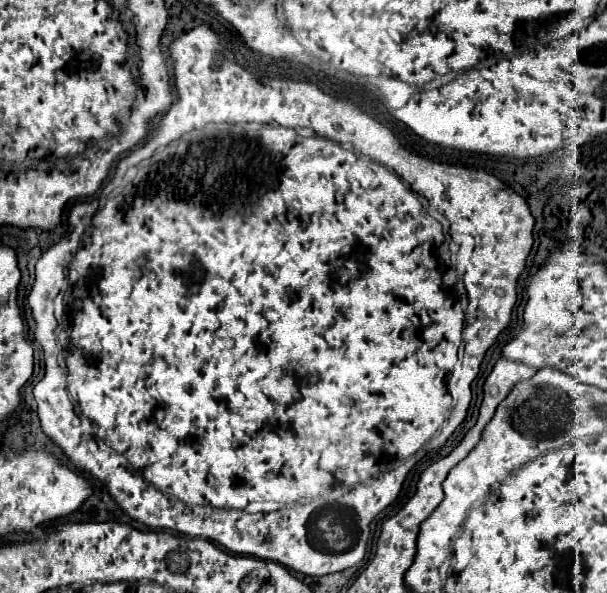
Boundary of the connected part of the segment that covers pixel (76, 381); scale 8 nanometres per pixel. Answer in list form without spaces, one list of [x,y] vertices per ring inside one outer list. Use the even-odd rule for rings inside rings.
[[[197,26],[197,28],[193,28],[193,30],[189,30],[189,32],[185,32],[185,34],[181,34],[181,36],[179,36],[179,38],[175,38],[175,40],[173,40],[173,42],[171,42],[171,44],[169,44],[169,56],[171,56],[171,60],[173,60],[173,74],[175,74],[175,90],[177,90],[177,102],[173,102],[173,106],[171,106],[171,108],[169,108],[169,112],[165,112],[165,114],[163,114],[163,116],[161,116],[161,120],[159,120],[159,124],[157,124],[157,126],[155,126],[155,128],[153,128],[153,132],[151,132],[151,136],[149,136],[149,138],[147,138],[147,142],[145,142],[145,144],[143,144],[143,146],[141,146],[141,148],[137,148],[137,150],[135,150],[135,152],[131,152],[131,154],[129,154],[129,156],[125,156],[125,158],[123,158],[123,160],[119,160],[119,164],[117,164],[117,170],[115,170],[115,176],[123,176],[123,174],[125,174],[125,172],[127,172],[127,168],[129,168],[129,166],[137,166],[137,164],[139,164],[139,162],[143,162],[143,160],[147,160],[147,158],[149,158],[149,156],[151,156],[151,154],[153,154],[153,152],[155,152],[155,150],[157,150],[157,148],[159,148],[159,146],[163,146],[163,148],[159,148],[159,150],[157,150],[157,152],[155,152],[155,154],[153,154],[153,156],[151,156],[151,158],[149,158],[149,166],[141,166],[141,168],[139,168],[139,172],[137,172],[137,176],[135,176],[135,178],[133,178],[133,180],[131,180],[131,182],[129,182],[129,184],[127,184],[127,186],[125,186],[125,188],[121,188],[121,186],[119,186],[119,188],[115,188],[115,192],[112,192],[112,190],[113,190],[113,189],[110,189],[110,187],[109,187],[109,183],[107,183],[107,184],[106,184],[106,185],[105,185],[105,186],[104,186],[104,187],[103,187],[103,189],[102,189],[102,191],[103,191],[103,192],[106,192],[106,193],[109,193],[109,194],[110,194],[110,193],[111,193],[111,196],[105,196],[105,202],[101,202],[101,204],[103,204],[103,206],[101,206],[101,204],[99,204],[99,212],[92,212],[92,213],[93,213],[93,214],[92,214],[92,215],[90,215],[90,213],[91,213],[91,210],[95,210],[95,199],[91,199],[91,201],[93,201],[93,202],[83,202],[83,201],[82,201],[82,202],[75,202],[75,203],[74,203],[74,204],[73,204],[73,205],[72,205],[72,206],[71,206],[71,207],[70,207],[70,208],[69,208],[69,210],[68,210],[68,212],[67,212],[67,224],[69,224],[69,233],[70,233],[70,232],[71,232],[71,231],[72,231],[72,228],[73,228],[73,226],[74,226],[74,225],[75,225],[75,224],[77,224],[77,222],[79,222],[79,220],[91,220],[91,226],[89,226],[89,230],[87,230],[87,232],[85,232],[85,234],[83,234],[83,238],[81,238],[81,244],[79,244],[79,248],[77,248],[77,252],[75,252],[75,254],[73,254],[73,256],[72,256],[72,255],[71,255],[71,252],[69,252],[69,246],[67,246],[67,238],[61,238],[61,240],[59,240],[59,242],[57,242],[57,244],[53,244],[53,246],[51,246],[51,248],[47,248],[47,250],[45,250],[45,252],[43,252],[43,254],[41,254],[41,258],[39,258],[39,260],[37,260],[37,264],[35,264],[35,282],[33,282],[33,286],[31,286],[31,292],[29,292],[29,296],[27,296],[27,304],[29,304],[29,308],[31,308],[31,316],[33,316],[33,322],[35,322],[35,324],[33,324],[33,334],[35,334],[35,340],[37,340],[37,342],[39,342],[39,346],[41,346],[41,348],[43,348],[43,354],[45,354],[45,376],[43,376],[43,378],[41,378],[41,382],[39,382],[39,384],[37,384],[37,386],[35,386],[35,388],[33,388],[33,394],[35,394],[35,400],[37,400],[37,414],[39,414],[39,420],[41,420],[41,428],[43,428],[43,432],[45,432],[45,434],[47,434],[47,436],[49,436],[49,440],[51,440],[51,442],[55,442],[55,444],[57,444],[57,446],[59,446],[59,448],[61,448],[61,450],[63,450],[63,454],[65,454],[65,456],[67,456],[67,458],[69,458],[69,460],[71,460],[71,462],[73,462],[73,464],[75,464],[75,466],[77,466],[77,468],[79,468],[79,470],[83,470],[83,472],[87,472],[87,474],[89,474],[89,476],[91,476],[91,478],[93,478],[93,480],[97,480],[97,482],[101,482],[101,484],[105,484],[105,488],[107,488],[107,492],[109,492],[109,494],[111,494],[111,498],[113,498],[113,500],[115,500],[115,504],[117,504],[117,506],[119,506],[119,508],[121,508],[121,510],[123,510],[123,512],[125,512],[125,514],[127,514],[127,516],[131,516],[131,518],[133,518],[133,520],[137,520],[137,522],[141,522],[141,524],[145,524],[145,526],[147,526],[147,528],[155,528],[155,530],[171,530],[171,532],[177,532],[177,534],[181,534],[181,536],[187,536],[187,538],[203,538],[203,540],[211,540],[211,542],[217,542],[217,544],[221,544],[221,546],[225,546],[225,548],[227,548],[227,550],[231,550],[231,552],[235,552],[235,554],[249,554],[249,556],[257,556],[257,558],[261,558],[261,560],[273,560],[273,562],[279,562],[279,564],[283,564],[283,566],[285,566],[285,568],[289,568],[289,570],[295,570],[295,572],[301,572],[301,574],[307,574],[307,576],[325,576],[325,574],[335,574],[335,572],[341,572],[341,570],[345,570],[345,568],[351,568],[351,566],[355,566],[355,564],[359,564],[359,562],[361,562],[361,560],[363,560],[363,558],[365,558],[365,550],[367,550],[367,538],[369,538],[369,524],[371,524],[371,520],[373,520],[373,518],[375,518],[375,516],[377,516],[377,514],[379,514],[379,512],[381,512],[381,510],[385,510],[385,508],[387,508],[387,506],[389,506],[389,504],[391,504],[391,502],[393,502],[393,500],[395,500],[395,498],[397,498],[397,494],[399,494],[399,490],[401,490],[401,486],[403,486],[403,480],[405,480],[405,476],[407,476],[407,474],[408,474],[408,472],[409,472],[409,471],[410,471],[410,470],[411,470],[411,469],[412,469],[412,467],[413,467],[413,466],[414,466],[414,465],[415,465],[415,464],[416,464],[416,463],[417,463],[417,462],[418,462],[418,461],[419,461],[419,460],[421,460],[421,459],[422,459],[422,457],[423,457],[423,456],[425,456],[425,455],[426,455],[426,454],[427,454],[427,453],[429,453],[429,452],[430,452],[430,451],[432,451],[432,450],[434,450],[434,449],[436,449],[436,448],[438,448],[438,447],[441,447],[441,446],[443,446],[443,445],[444,445],[444,444],[445,444],[445,442],[446,442],[446,441],[447,441],[447,440],[448,440],[448,438],[449,438],[449,437],[450,437],[450,436],[451,436],[451,435],[452,435],[452,434],[453,434],[453,432],[454,432],[454,431],[455,431],[455,430],[456,430],[456,428],[457,428],[457,427],[458,427],[458,426],[459,426],[459,425],[460,425],[460,424],[461,424],[461,423],[462,423],[462,422],[463,422],[463,421],[464,421],[464,419],[465,419],[465,418],[466,418],[466,416],[467,416],[467,408],[469,408],[469,402],[471,402],[471,390],[469,390],[469,384],[471,384],[471,380],[473,380],[473,378],[475,378],[475,376],[477,376],[477,372],[479,372],[479,366],[481,366],[481,360],[483,360],[483,356],[485,356],[485,352],[487,352],[487,350],[489,350],[489,346],[491,346],[491,344],[493,344],[493,342],[495,342],[495,338],[497,338],[497,336],[499,336],[499,332],[501,332],[501,330],[505,330],[505,326],[507,326],[507,324],[509,324],[509,322],[511,322],[511,310],[513,310],[513,306],[515,306],[515,302],[517,302],[517,292],[515,292],[515,288],[517,288],[517,278],[519,278],[519,274],[521,274],[521,272],[523,272],[523,270],[525,270],[525,260],[527,260],[527,256],[529,256],[529,252],[531,252],[531,246],[533,246],[533,224],[535,224],[535,220],[533,220],[533,216],[531,216],[531,210],[529,210],[529,204],[527,204],[527,202],[525,202],[525,198],[523,198],[523,196],[519,196],[519,194],[515,194],[515,192],[513,192],[513,190],[511,190],[511,188],[507,188],[507,186],[505,186],[505,184],[503,184],[503,182],[501,182],[501,180],[497,180],[497,178],[495,178],[495,176],[491,176],[491,174],[487,174],[487,172],[483,172],[483,170],[471,170],[471,168],[463,168],[463,166],[451,166],[451,164],[441,164],[441,162],[433,162],[433,160],[429,160],[429,158],[423,158],[423,155],[419,155],[419,154],[418,154],[418,153],[416,153],[416,152],[409,152],[409,150],[405,150],[405,148],[403,148],[403,146],[401,146],[401,144],[399,144],[399,142],[397,142],[397,138],[395,138],[395,136],[393,136],[393,132],[391,132],[391,130],[389,130],[389,128],[385,128],[385,126],[383,126],[383,124],[379,124],[379,122],[377,122],[377,120],[373,120],[373,118],[371,118],[371,116],[367,116],[367,114],[365,114],[365,112],[361,112],[361,110],[359,110],[359,108],[357,108],[357,105],[355,105],[355,104],[354,104],[354,103],[353,103],[353,102],[352,102],[352,101],[351,101],[351,100],[337,100],[337,98],[333,98],[333,96],[329,96],[329,94],[325,94],[325,92],[323,92],[323,91],[322,91],[322,90],[321,90],[321,89],[320,89],[320,88],[317,88],[317,86],[315,86],[315,84],[309,84],[309,82],[291,82],[291,80],[259,80],[259,78],[255,78],[255,76],[253,76],[253,74],[251,74],[251,72],[249,72],[249,70],[245,70],[245,68],[241,68],[241,66],[239,66],[239,64],[235,64],[235,60],[233,60],[233,56],[231,56],[231,54],[229,54],[229,52],[227,52],[227,50],[225,50],[225,48],[223,48],[223,46],[221,46],[221,42],[219,42],[219,40],[217,40],[217,34],[215,34],[215,32],[213,32],[213,30],[209,30],[209,28],[207,28],[207,26]],[[269,120],[275,120],[275,122],[277,122],[277,124],[281,124],[281,126],[261,126],[261,128],[257,128],[257,126],[255,126],[255,124],[239,124],[239,122],[261,122],[261,124],[265,124],[265,122],[269,122]],[[295,126],[303,126],[303,128],[311,128],[311,130],[313,130],[313,132],[315,132],[315,134],[319,134],[319,136],[311,136],[311,138],[307,138],[307,136],[299,136],[299,134],[297,134],[297,132],[295,132],[295,130],[293,130],[293,128],[295,128]],[[327,138],[329,138],[329,140],[339,140],[339,142],[341,142],[341,144],[353,144],[353,148],[355,148],[355,152],[359,152],[359,154],[363,154],[363,156],[369,156],[369,158],[371,158],[371,159],[369,159],[369,158],[366,158],[366,157],[363,157],[363,156],[358,156],[358,155],[357,155],[357,154],[356,154],[356,153],[355,153],[355,152],[353,152],[353,150],[349,150],[349,148],[343,148],[343,146],[341,146],[341,148],[337,148],[337,150],[335,150],[335,148],[333,148],[333,146],[335,146],[335,144],[331,144],[331,142],[329,142],[329,140],[327,140]],[[299,140],[303,140],[303,148],[297,148],[297,150],[295,150],[295,152],[293,152],[293,154],[283,154],[283,152],[291,152],[291,148],[295,148],[295,144],[299,144]],[[223,188],[229,188],[229,194],[225,194],[225,196],[223,196],[223,198],[221,198],[221,206],[219,206],[219,204],[217,204],[217,206],[209,206],[209,208],[207,208],[207,200],[211,200],[211,192],[223,192]],[[173,200],[187,200],[187,204],[165,204],[165,202],[173,202]],[[479,200],[487,200],[487,204],[489,204],[489,202],[491,202],[491,206],[489,206],[489,208],[487,208],[487,210],[479,210],[479,204],[477,204],[477,202],[479,202]],[[441,225],[442,225],[442,227],[443,227],[443,230],[444,230],[444,232],[445,232],[445,234],[446,234],[446,236],[447,236],[447,238],[448,238],[448,239],[449,239],[449,242],[450,242],[450,250],[451,250],[451,253],[452,253],[452,255],[451,255],[451,260],[449,260],[449,250],[447,250],[447,238],[445,238],[445,234],[441,234]],[[457,271],[458,271],[458,276],[461,276],[461,278],[462,278],[462,282],[463,282],[463,288],[462,288],[462,289],[461,289],[461,291],[458,291],[458,293],[460,293],[460,294],[464,294],[464,295],[458,295],[458,296],[457,296],[457,290],[455,290],[455,284],[457,284]],[[66,290],[67,290],[67,294],[71,294],[71,298],[69,298],[69,302],[67,302],[67,306],[65,306],[65,304],[64,304],[64,302],[63,302],[63,296],[64,296],[64,294],[65,294],[65,292],[66,292]],[[459,299],[467,299],[467,302],[466,302],[466,308],[461,308],[461,302],[459,302]],[[64,312],[65,312],[65,314],[67,314],[67,320],[69,320],[69,336],[67,336],[67,338],[61,338],[61,346],[59,346],[59,344],[58,344],[58,343],[57,343],[57,336],[56,336],[56,342],[55,342],[55,335],[56,335],[56,332],[55,332],[55,330],[56,330],[56,328],[57,328],[57,327],[58,327],[58,322],[57,322],[57,319],[56,319],[56,317],[55,317],[55,313],[64,313]],[[461,330],[463,330],[463,332],[462,332],[462,339],[463,339],[463,342],[464,342],[464,344],[465,344],[465,345],[464,345],[464,348],[465,348],[465,356],[463,356],[463,364],[462,364],[462,368],[463,368],[463,372],[461,372],[461,380],[459,380],[459,382],[461,382],[461,388],[459,388],[459,386],[458,386],[458,384],[457,384],[457,383],[458,383],[458,382],[457,382],[457,381],[455,381],[455,382],[454,382],[454,381],[452,381],[452,380],[449,380],[449,379],[451,379],[451,378],[452,378],[452,377],[455,377],[455,378],[456,378],[456,379],[458,379],[458,376],[450,376],[450,375],[449,375],[449,374],[451,374],[451,370],[453,370],[453,366],[455,366],[455,362],[457,362],[457,348],[459,348],[459,347],[460,347],[460,346],[459,346],[459,344],[462,344],[462,342],[461,342]],[[57,347],[58,347],[58,348],[59,348],[59,350],[60,350],[60,351],[61,351],[61,352],[63,352],[63,360],[65,360],[65,364],[66,364],[66,370],[64,370],[64,369],[63,369],[63,368],[61,368],[61,366],[59,366],[59,362],[57,362],[57,354],[59,354],[59,350],[57,350]],[[74,402],[77,402],[77,404],[78,404],[78,405],[79,405],[79,408],[81,408],[81,414],[82,414],[82,415],[83,415],[83,416],[85,416],[85,418],[87,418],[87,419],[88,419],[88,420],[89,420],[89,424],[90,424],[90,425],[83,425],[83,422],[81,422],[81,419],[80,419],[80,417],[79,417],[79,416],[75,416],[75,412],[76,412],[76,410],[75,410],[75,404],[74,404]],[[335,484],[336,484],[336,488],[337,488],[337,489],[338,489],[338,493],[342,493],[342,490],[343,490],[343,489],[342,489],[342,487],[343,487],[343,486],[342,486],[342,485],[340,485],[340,484],[345,484],[345,485],[346,485],[346,486],[347,486],[347,487],[349,487],[349,488],[351,488],[351,490],[349,490],[349,492],[347,492],[347,494],[343,494],[343,495],[342,495],[342,494],[340,494],[340,495],[339,495],[339,494],[338,494],[338,496],[336,496],[336,497],[335,497],[335,498],[331,498],[331,496],[327,496],[327,499],[326,499],[326,494],[328,494],[328,493],[329,493],[329,492],[331,492],[331,490],[333,490],[333,486],[335,486]]]

